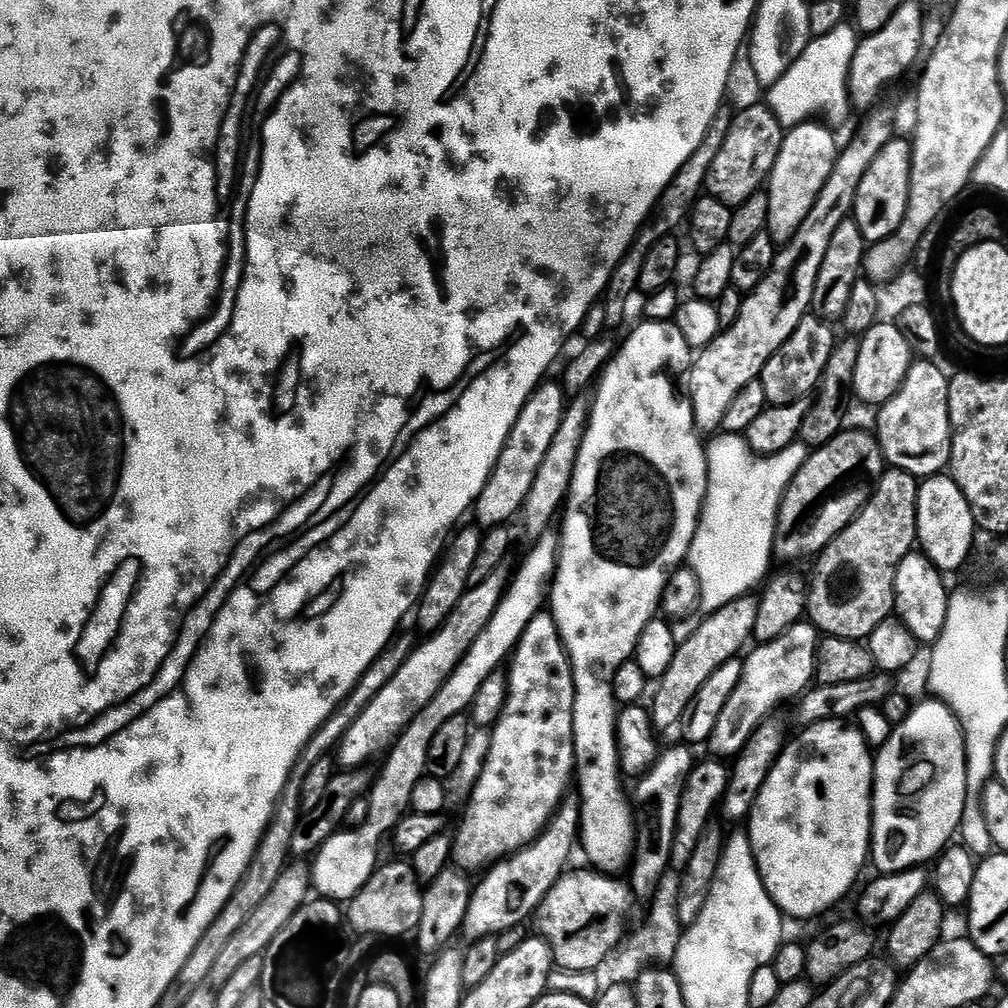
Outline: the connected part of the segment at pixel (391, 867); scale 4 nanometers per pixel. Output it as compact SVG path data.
M396 860L393 864L381 863L377 867L376 873L362 886L362 890L346 908L346 920L350 925L351 931L365 932L368 936L404 936L415 933L416 927L420 925L422 918L422 906L424 905L424 894L422 884L417 879L416 872L411 863Z

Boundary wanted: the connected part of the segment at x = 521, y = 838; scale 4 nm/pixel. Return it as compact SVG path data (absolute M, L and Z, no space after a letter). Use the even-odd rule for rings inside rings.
M544 610L526 626L511 657L508 703L491 729L492 749L484 760L484 773L472 788L468 809L460 820L460 829L454 832L454 864L457 869L487 869L513 852L528 847L552 823L553 816L565 803L568 783L573 783L576 772L574 746L574 674L568 651L560 637L554 618Z

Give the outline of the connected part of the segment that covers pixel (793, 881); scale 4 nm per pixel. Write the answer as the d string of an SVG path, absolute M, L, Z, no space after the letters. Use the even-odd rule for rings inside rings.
M833 718L818 721L805 727L800 733L800 740L796 740L785 747L783 754L778 758L778 762L770 770L762 790L752 807L752 814L746 821L746 831L754 858L758 866L758 874L770 894L770 898L776 903L785 917L797 916L800 920L808 920L811 916L820 916L827 908L832 908L852 887L856 884L856 879L860 876L860 871L870 860L870 845L872 842L872 785L874 783L874 752L866 742L866 738L855 723L849 722L844 718Z

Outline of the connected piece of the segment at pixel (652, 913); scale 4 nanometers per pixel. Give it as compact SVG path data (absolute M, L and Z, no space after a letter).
M669 874L659 880L656 892L649 901L650 908L644 924L632 938L629 937L624 947L608 954L596 967L595 982L599 993L610 990L612 985L629 985L644 971L655 967L665 967L675 961L677 948L684 933L680 919L677 916L679 893L679 875Z

